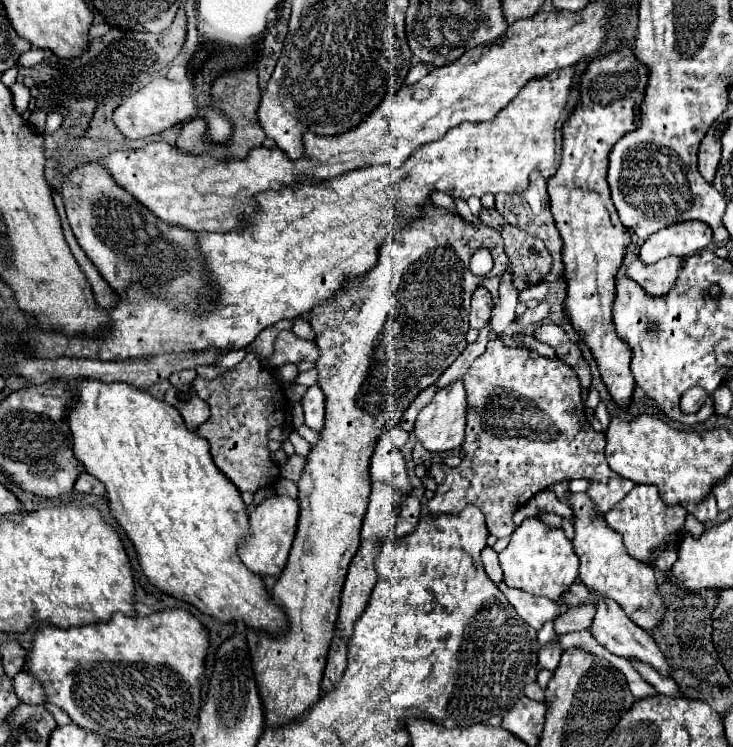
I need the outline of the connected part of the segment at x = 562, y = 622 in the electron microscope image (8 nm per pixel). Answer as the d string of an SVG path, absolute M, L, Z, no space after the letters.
M588 601L580 609L568 609L562 617L558 617L554 621L554 631L556 631L558 637L562 637L566 633L572 633L572 631L584 631L584 629L588 629L588 623L592 621L592 615L594 615L592 601Z

